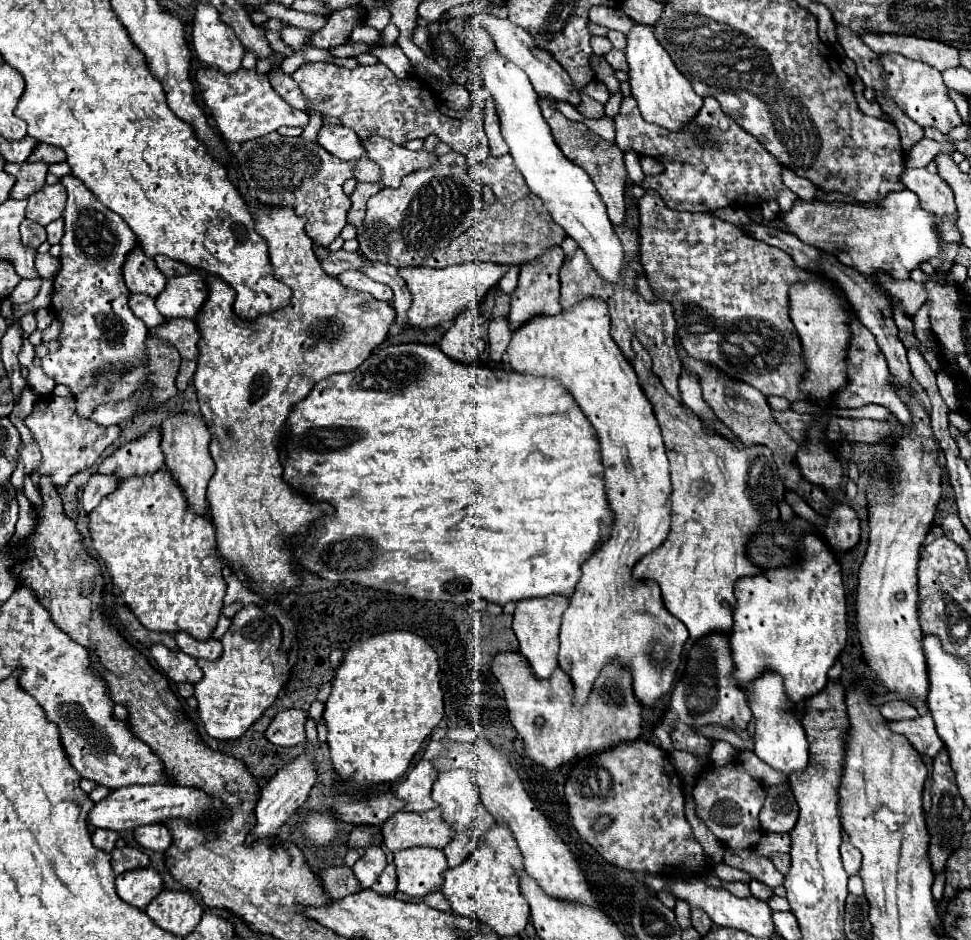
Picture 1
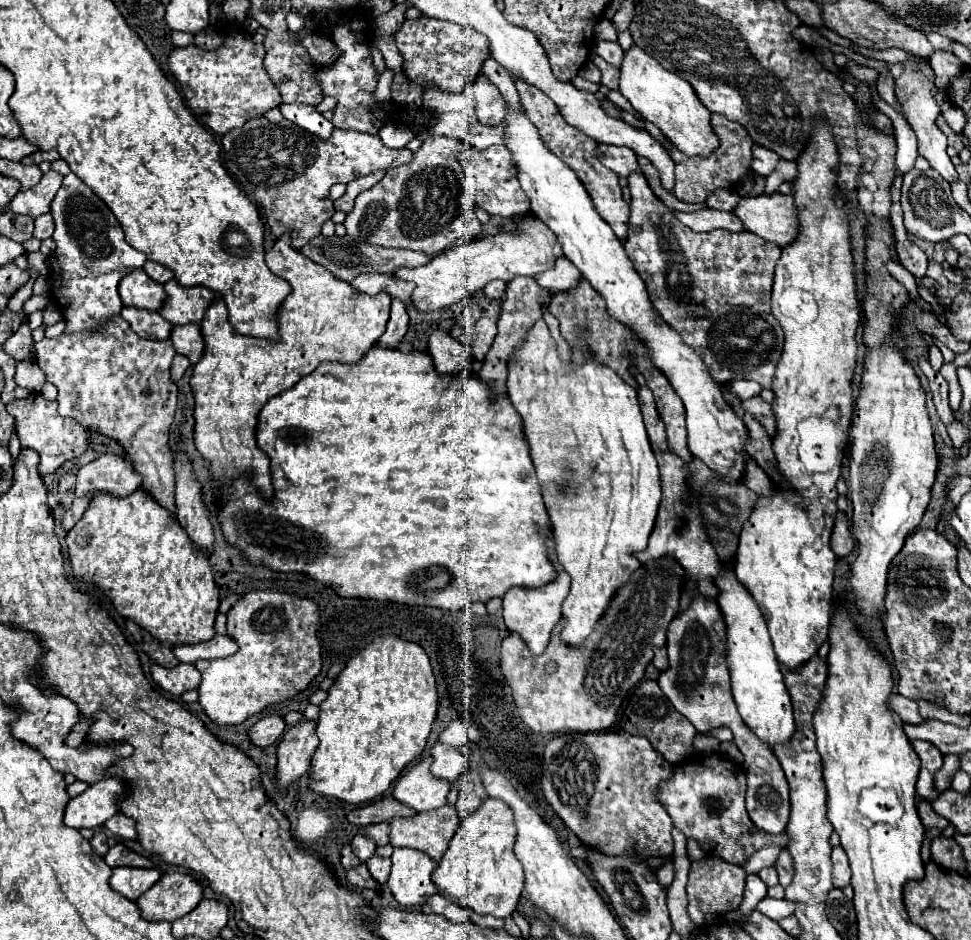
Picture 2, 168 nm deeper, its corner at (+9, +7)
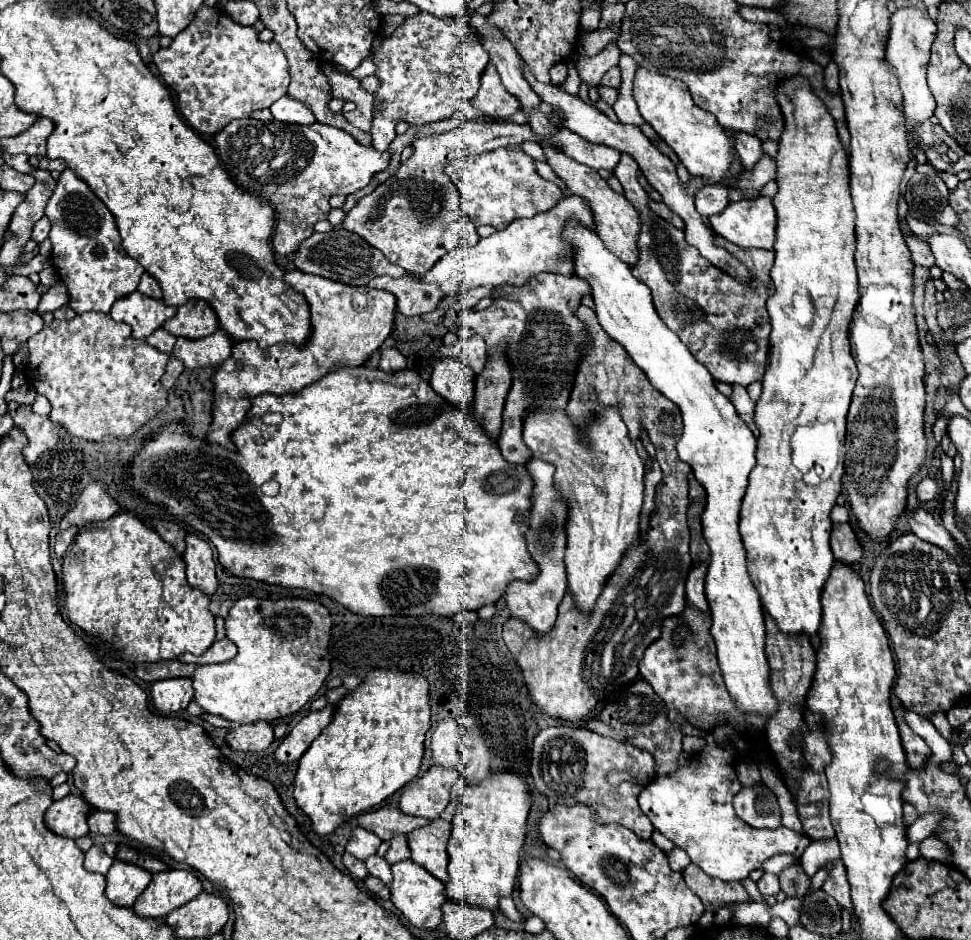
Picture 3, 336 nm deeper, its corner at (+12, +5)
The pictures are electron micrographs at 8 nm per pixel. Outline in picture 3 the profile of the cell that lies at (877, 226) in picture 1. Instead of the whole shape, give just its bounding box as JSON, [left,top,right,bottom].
[709,196,777,250]

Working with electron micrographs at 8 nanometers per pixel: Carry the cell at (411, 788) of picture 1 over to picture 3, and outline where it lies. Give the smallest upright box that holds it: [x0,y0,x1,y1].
[399,764,461,820]

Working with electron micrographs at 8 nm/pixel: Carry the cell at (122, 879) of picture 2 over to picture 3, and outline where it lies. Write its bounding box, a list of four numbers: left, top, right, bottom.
[105,860,151,906]

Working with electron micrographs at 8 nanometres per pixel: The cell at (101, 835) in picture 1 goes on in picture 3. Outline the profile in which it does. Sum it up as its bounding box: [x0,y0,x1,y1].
[85,846,113,874]

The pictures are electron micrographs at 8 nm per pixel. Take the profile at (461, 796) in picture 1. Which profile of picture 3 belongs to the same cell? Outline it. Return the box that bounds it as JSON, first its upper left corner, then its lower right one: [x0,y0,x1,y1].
[431,718,459,768]

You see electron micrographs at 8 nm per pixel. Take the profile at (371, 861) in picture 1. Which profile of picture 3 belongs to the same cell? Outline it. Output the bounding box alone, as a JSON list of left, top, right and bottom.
[345,826,381,860]

